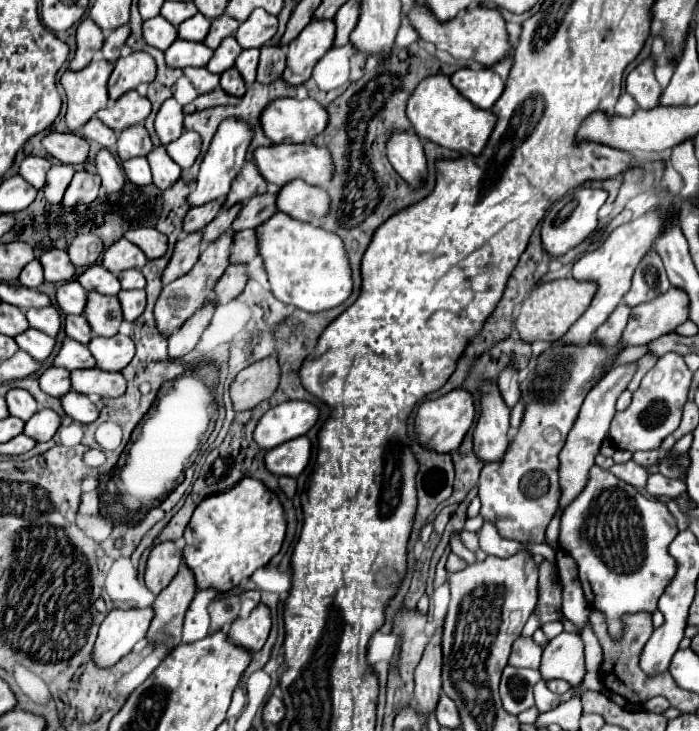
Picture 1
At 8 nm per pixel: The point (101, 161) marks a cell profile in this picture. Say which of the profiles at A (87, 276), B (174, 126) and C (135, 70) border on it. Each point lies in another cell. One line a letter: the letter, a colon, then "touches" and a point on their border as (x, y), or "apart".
A: apart
B: apart
C: apart

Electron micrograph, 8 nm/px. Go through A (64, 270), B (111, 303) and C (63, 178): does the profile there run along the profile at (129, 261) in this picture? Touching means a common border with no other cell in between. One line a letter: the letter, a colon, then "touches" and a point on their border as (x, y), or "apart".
A: apart
B: apart
C: apart

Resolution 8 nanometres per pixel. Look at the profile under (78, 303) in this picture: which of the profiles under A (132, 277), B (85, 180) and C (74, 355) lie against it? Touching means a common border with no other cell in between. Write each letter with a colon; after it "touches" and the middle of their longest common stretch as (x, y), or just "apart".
A: apart
B: apart
C: apart

